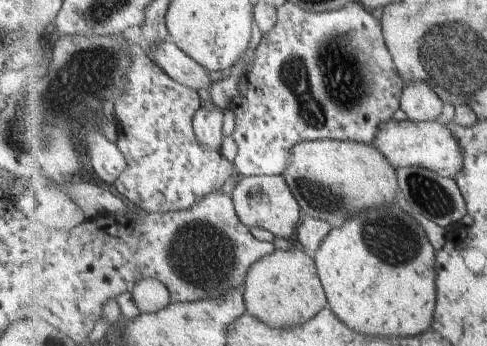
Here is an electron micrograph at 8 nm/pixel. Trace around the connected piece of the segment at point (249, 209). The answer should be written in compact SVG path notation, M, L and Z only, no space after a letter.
M283 175L237 177L231 195L236 204L237 214L248 227L264 228L275 237L289 239L299 226L302 208L291 192L289 185L285 182Z

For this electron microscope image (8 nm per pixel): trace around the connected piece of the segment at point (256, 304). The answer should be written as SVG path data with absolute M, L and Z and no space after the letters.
M293 245L287 250L277 249L273 254L257 260L249 268L243 290L249 314L257 316L259 320L265 320L265 324L273 324L273 328L305 324L313 316L317 316L321 308L329 305L313 255L307 254L306 249L299 250Z

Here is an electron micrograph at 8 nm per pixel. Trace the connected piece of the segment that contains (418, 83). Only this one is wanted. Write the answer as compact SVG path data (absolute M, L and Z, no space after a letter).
M413 80L401 97L401 109L415 121L439 121L445 102L436 89L425 80Z

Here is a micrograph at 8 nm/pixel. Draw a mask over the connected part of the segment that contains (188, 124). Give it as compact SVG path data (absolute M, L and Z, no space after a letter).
M128 41L127 48L133 57L132 66L129 67L125 80L125 91L113 102L119 132L115 143L125 155L127 168L114 186L119 193L136 206L137 210L145 213L165 214L166 212L191 210L197 204L201 204L205 196L221 190L229 178L237 177L236 168L233 161L225 157L221 150L210 152L205 148L194 132L193 121L197 110L201 108L199 92L182 85L180 81L173 80L173 77L152 60L141 44Z

